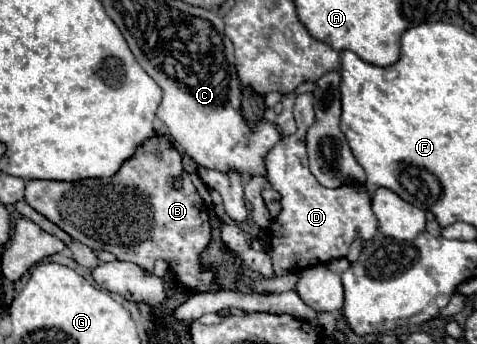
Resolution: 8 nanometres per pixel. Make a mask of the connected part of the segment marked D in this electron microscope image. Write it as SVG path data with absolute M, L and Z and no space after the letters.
M313 93L297 95L293 117L297 121L297 133L281 137L281 141L267 155L267 179L273 189L281 193L281 215L269 227L269 241L273 245L271 261L275 275L307 269L327 263L331 259L345 257L355 237L369 241L377 233L377 219L371 211L371 199L363 185L345 185L339 189L327 189L309 171L305 133L311 127Z

